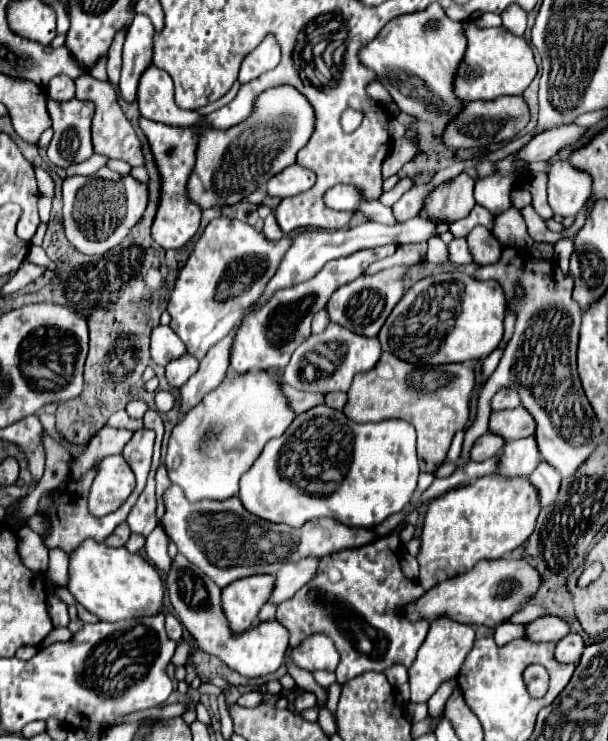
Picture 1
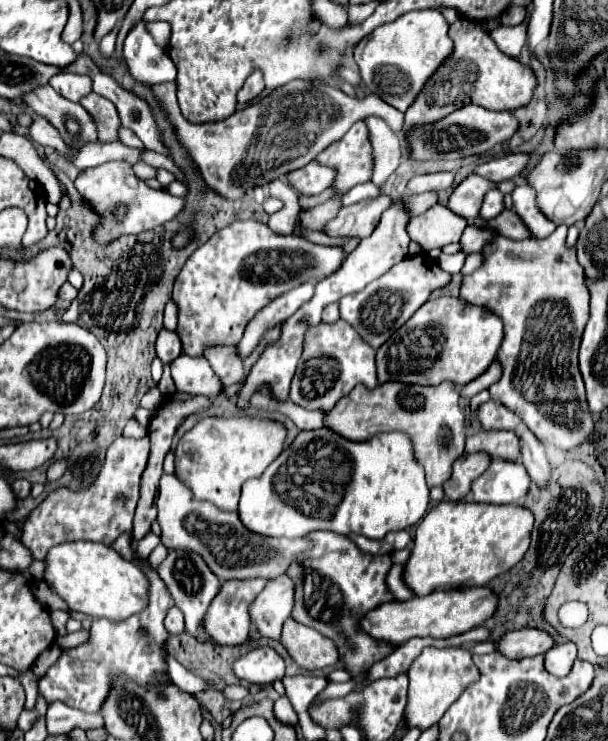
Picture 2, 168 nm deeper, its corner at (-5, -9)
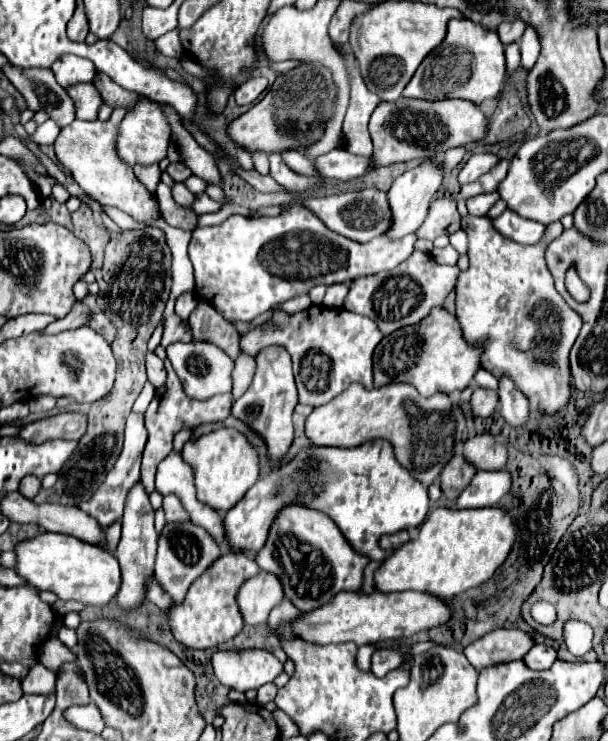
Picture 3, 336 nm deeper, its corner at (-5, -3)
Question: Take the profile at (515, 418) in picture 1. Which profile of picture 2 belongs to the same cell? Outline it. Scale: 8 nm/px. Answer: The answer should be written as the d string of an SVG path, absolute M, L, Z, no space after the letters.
M483 430L471 438L467 438L465 452L479 452L485 450L491 458L503 460L519 460L521 458L521 442L519 436L511 430Z

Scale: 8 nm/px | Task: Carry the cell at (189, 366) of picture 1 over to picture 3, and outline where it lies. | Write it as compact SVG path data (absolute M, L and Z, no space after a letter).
M175 342L171 346L167 346L167 358L173 364L173 370L177 372L181 386L185 390L187 396L197 398L197 400L207 400L211 396L217 394L225 394L231 392L233 382L231 382L231 372L235 362L231 360L231 356L227 356L221 348L215 348L215 344L211 342Z

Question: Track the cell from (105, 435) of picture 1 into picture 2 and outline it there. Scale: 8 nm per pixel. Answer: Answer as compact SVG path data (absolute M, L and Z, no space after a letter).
M129 420L127 426L123 428L123 436L125 438L145 438L147 436L147 428L139 426L135 420Z

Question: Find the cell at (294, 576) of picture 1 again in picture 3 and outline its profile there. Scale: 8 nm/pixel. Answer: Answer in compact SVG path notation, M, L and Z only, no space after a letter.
M259 572L243 582L237 592L237 604L245 624L265 624L269 612L283 600L279 578L269 572Z

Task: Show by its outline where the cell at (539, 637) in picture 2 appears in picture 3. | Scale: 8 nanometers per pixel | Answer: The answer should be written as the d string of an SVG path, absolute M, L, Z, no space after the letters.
M493 630L469 644L463 652L475 670L481 670L489 664L521 660L533 644L533 638L523 630Z

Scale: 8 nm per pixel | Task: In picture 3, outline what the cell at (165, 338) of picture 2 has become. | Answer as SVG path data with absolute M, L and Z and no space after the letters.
M171 300L167 302L167 308L165 308L165 332L163 332L163 340L161 340L161 346L167 348L169 344L173 342L191 342L193 336L191 336L191 328L187 328L187 322L179 320L179 316L173 312L173 306Z

